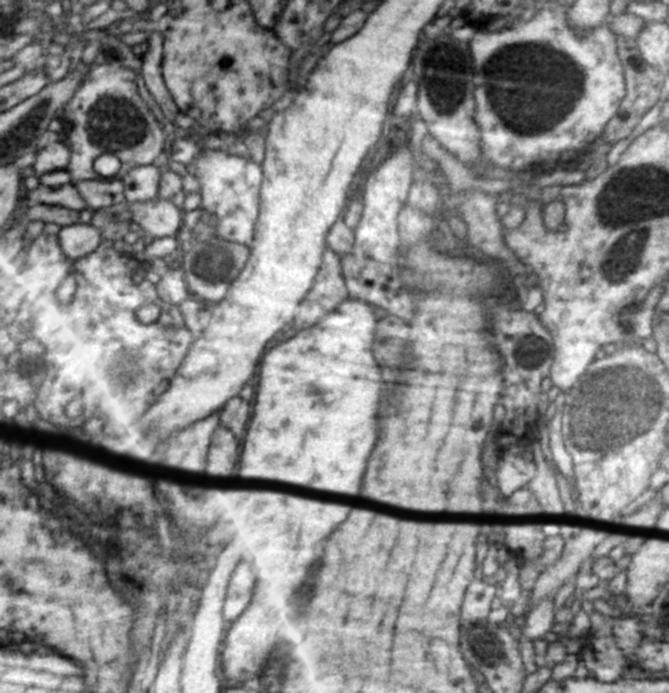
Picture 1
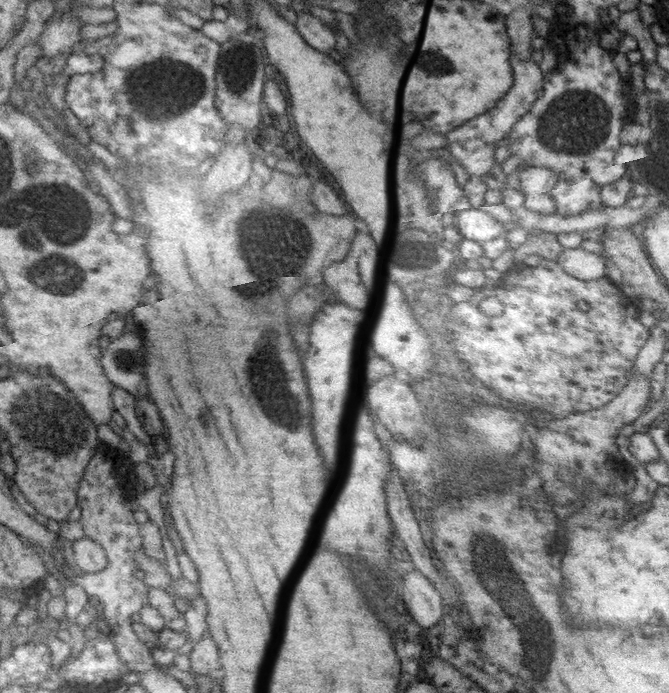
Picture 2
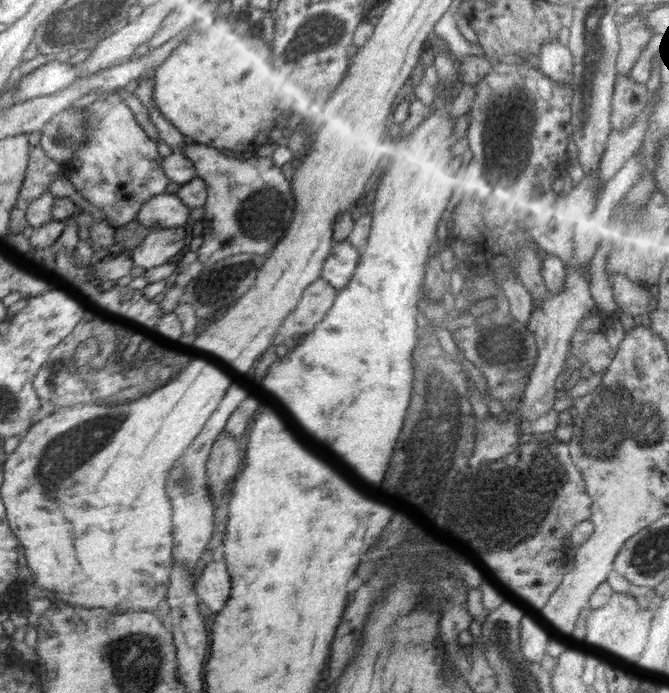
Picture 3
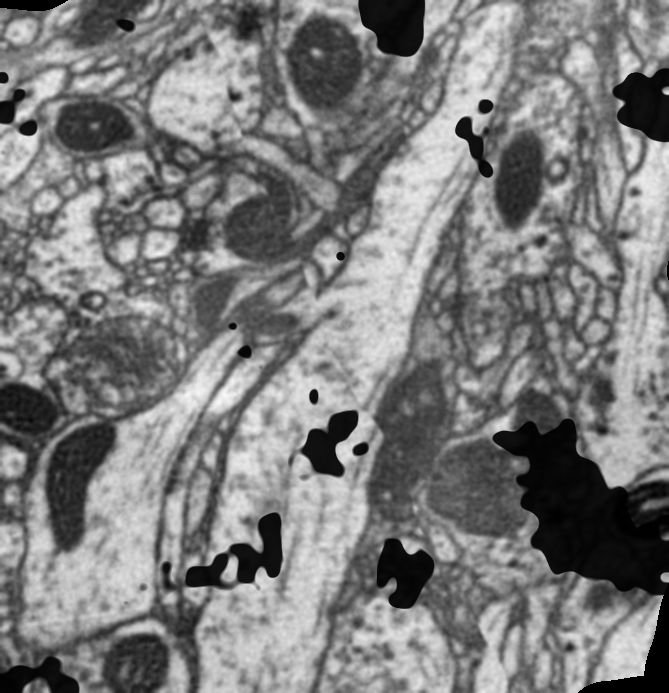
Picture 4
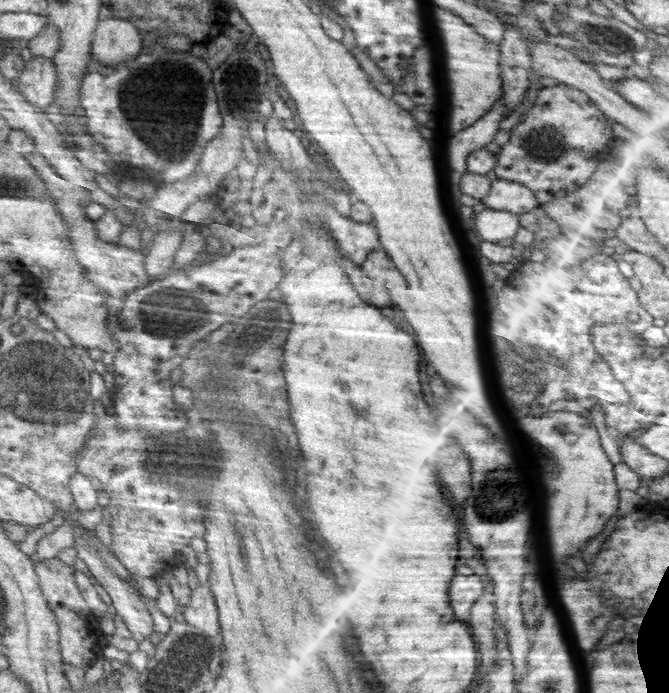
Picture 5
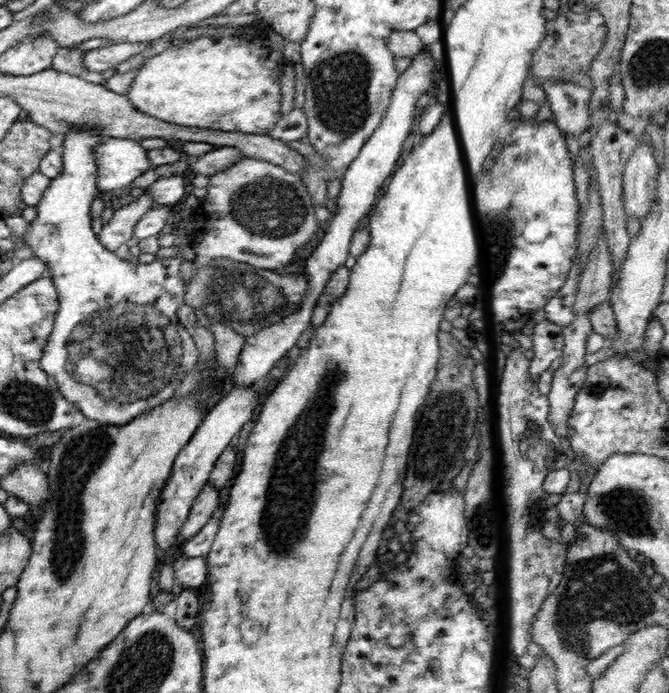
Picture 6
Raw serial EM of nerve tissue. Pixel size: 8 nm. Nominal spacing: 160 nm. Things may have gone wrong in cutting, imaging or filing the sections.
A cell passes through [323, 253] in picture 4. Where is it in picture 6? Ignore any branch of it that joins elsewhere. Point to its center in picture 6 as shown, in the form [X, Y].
[340, 282]

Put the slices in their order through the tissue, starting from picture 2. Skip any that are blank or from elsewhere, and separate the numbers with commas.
2, 1, 5, 3, 4, 6

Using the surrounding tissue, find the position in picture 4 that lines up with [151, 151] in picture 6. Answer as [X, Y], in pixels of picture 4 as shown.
[161, 172]

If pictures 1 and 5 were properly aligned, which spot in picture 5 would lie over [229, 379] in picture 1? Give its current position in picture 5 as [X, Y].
[452, 360]

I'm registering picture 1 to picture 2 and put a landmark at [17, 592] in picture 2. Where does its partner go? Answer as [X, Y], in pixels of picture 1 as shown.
[641, 556]

